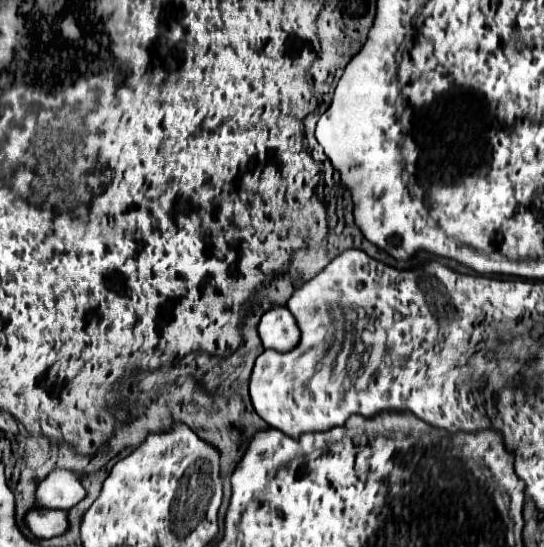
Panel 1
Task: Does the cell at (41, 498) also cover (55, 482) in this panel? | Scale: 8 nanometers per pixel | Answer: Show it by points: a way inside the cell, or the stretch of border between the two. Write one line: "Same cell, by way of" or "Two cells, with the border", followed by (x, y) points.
Same cell, by way of (49, 490)

